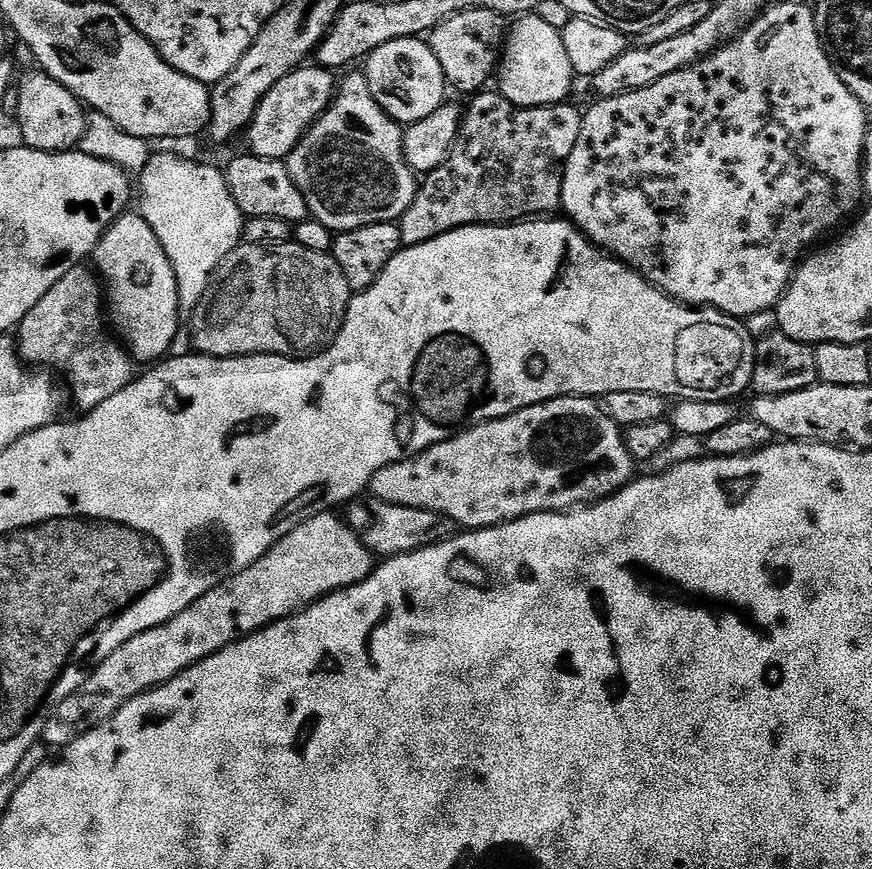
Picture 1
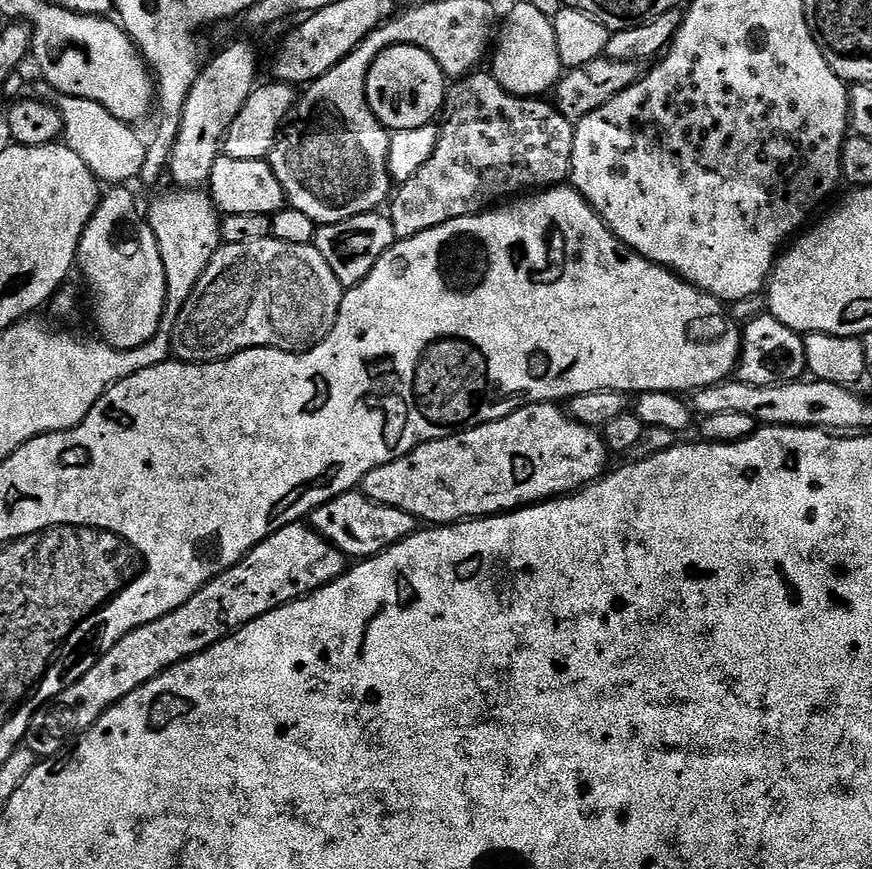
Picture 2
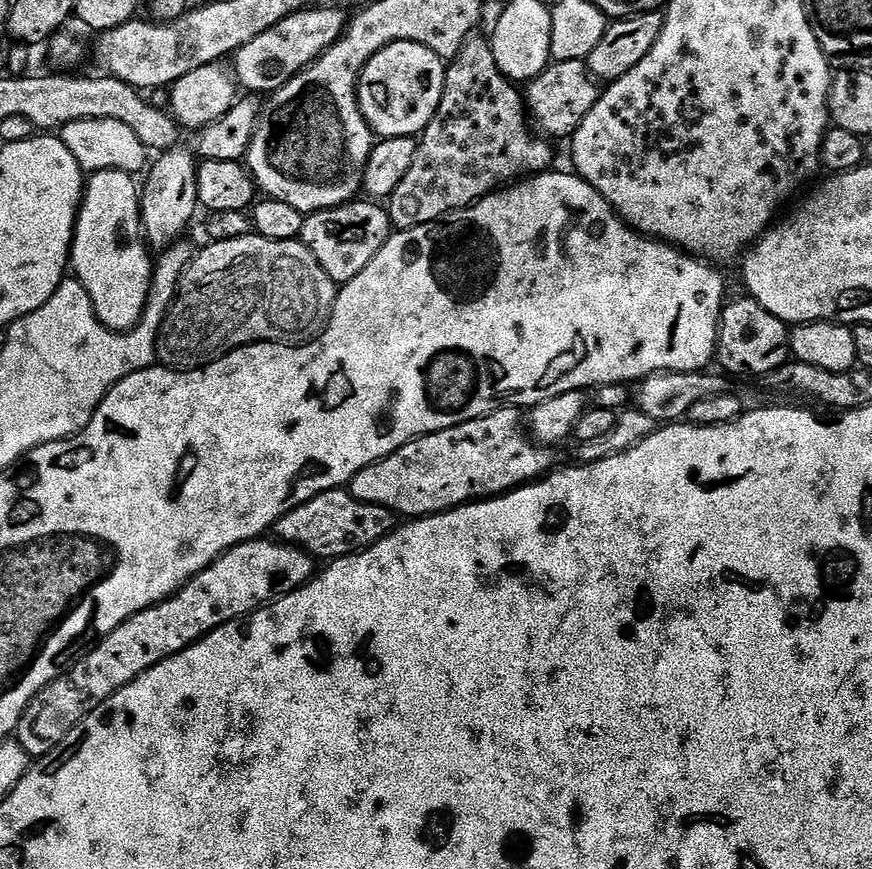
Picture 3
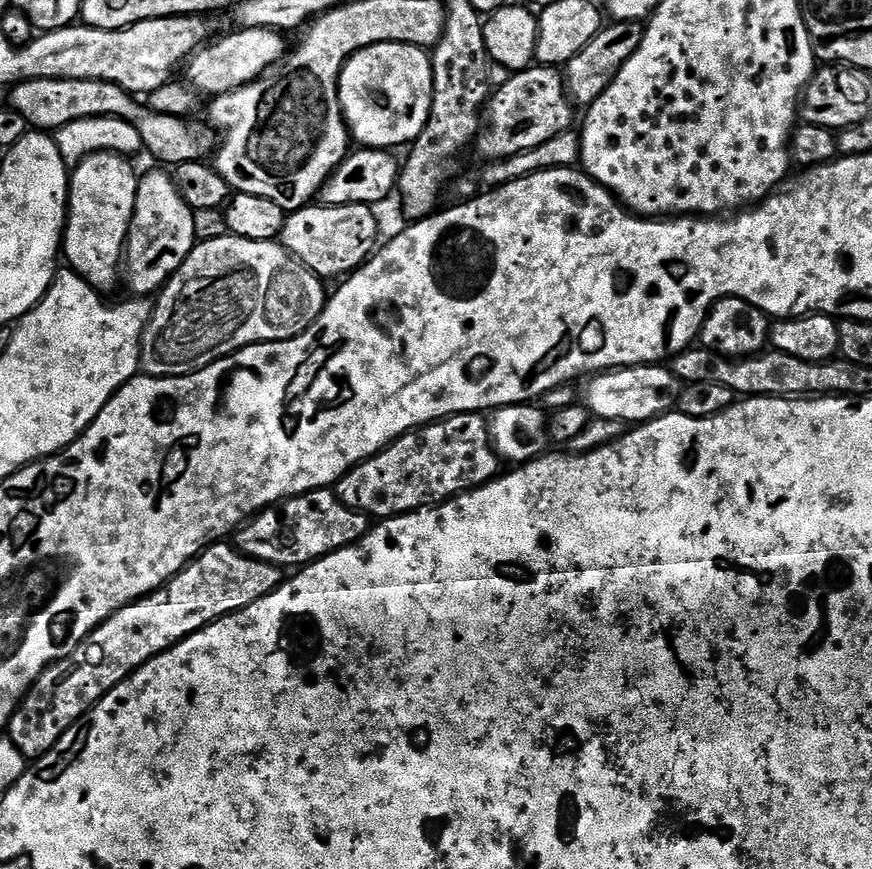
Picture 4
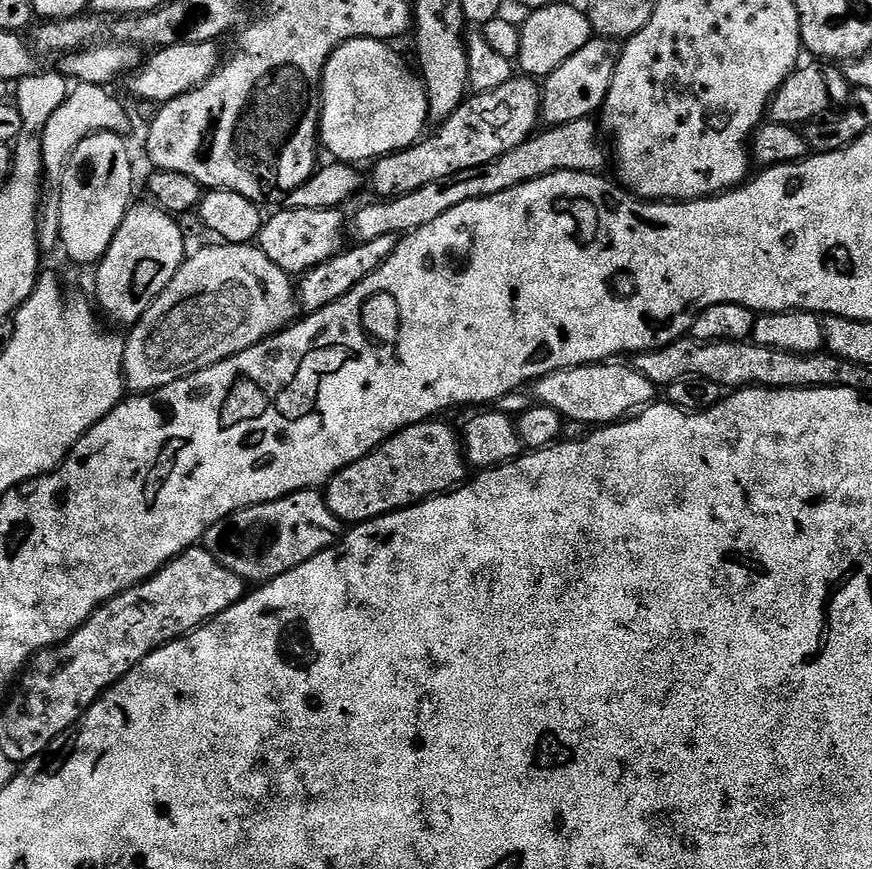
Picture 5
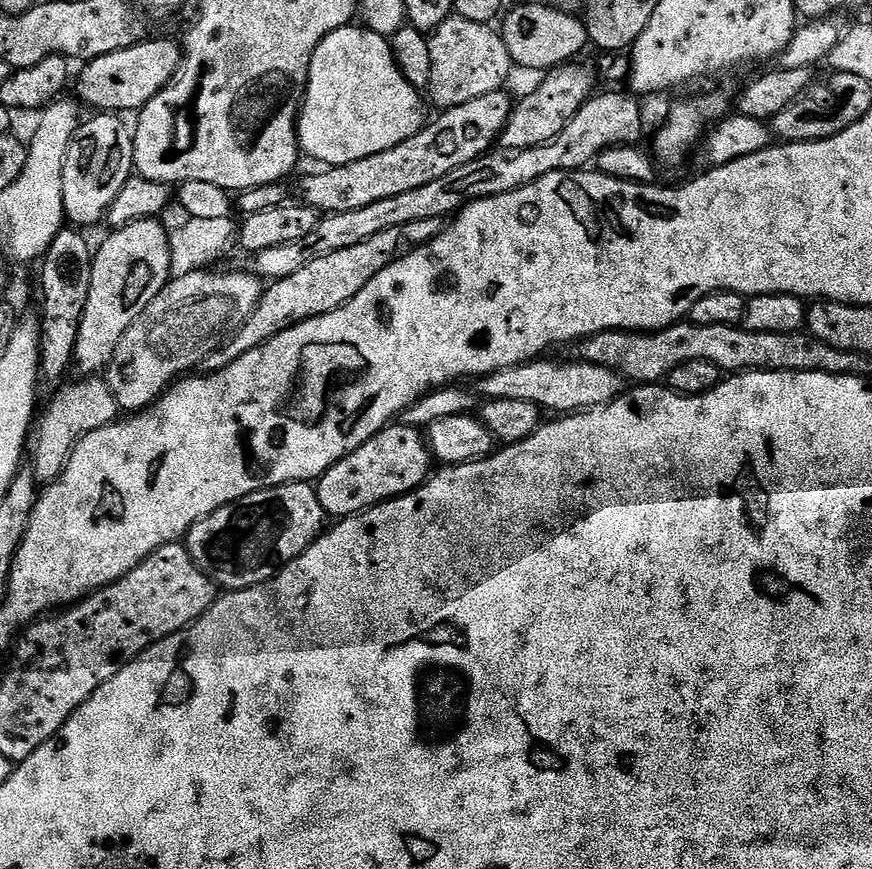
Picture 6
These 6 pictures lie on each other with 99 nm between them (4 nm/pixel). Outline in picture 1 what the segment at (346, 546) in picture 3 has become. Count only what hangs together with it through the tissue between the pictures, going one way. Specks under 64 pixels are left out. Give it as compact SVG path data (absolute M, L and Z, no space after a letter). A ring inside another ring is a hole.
M375 498L364 499L351 501L343 509L342 519L372 551L373 557L401 556L407 552L422 550L426 546L441 544L443 540L451 540L457 535L458 525L448 516L430 510L418 510L414 506L398 506Z

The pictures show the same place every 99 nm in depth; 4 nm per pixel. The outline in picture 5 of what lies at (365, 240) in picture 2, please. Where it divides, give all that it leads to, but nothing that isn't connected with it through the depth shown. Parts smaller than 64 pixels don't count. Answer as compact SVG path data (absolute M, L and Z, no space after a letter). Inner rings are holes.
M289 208L267 217L258 237L258 246L282 270L303 274L339 255L344 244L344 216L340 208Z

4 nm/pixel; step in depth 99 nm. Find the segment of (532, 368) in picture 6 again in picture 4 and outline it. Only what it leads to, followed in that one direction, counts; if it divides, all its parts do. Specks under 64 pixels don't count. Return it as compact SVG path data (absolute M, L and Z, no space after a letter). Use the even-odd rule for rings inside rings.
M663 363L639 364L633 368L614 368L610 372L601 372L593 375L588 384L588 389L582 392L582 400L589 412L597 421L621 420L624 426L639 426L648 420L656 420L665 416L667 412L677 411L680 395L684 392L685 385L672 373L671 367Z

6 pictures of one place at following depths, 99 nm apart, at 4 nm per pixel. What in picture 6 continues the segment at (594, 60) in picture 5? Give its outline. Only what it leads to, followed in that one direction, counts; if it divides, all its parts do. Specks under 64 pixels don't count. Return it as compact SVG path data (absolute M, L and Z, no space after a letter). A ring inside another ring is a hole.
M569 62L559 68L551 69L548 76L525 100L515 101L508 124L500 133L499 143L509 150L526 150L534 146L542 146L562 130L566 130L566 122L582 110L584 103L597 91L597 73L587 68L581 62Z

